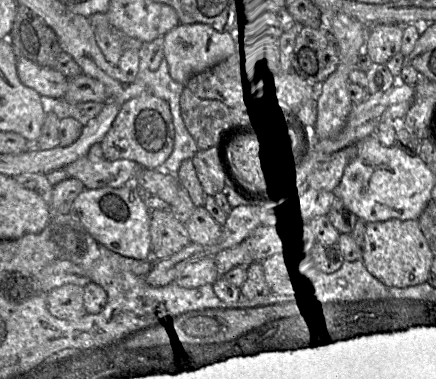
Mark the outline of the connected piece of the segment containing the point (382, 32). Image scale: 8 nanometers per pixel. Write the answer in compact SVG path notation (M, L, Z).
M374 25L370 28L364 52L375 64L385 64L400 52L403 27L400 25Z

